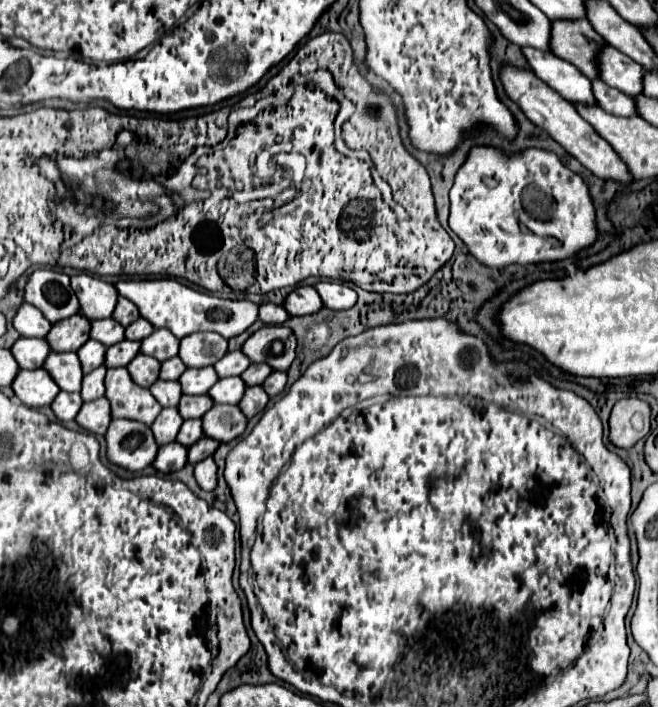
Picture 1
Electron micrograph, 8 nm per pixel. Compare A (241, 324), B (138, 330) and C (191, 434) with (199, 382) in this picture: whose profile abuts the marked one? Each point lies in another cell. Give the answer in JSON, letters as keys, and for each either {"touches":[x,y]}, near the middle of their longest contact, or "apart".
{"A":"apart","B":"apart","C":"apart"}

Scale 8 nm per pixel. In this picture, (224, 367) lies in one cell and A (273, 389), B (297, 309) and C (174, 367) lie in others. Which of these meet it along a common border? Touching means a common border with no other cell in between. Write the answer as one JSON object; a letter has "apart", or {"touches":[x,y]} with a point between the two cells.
{"A":"apart","B":"apart","C":"apart"}

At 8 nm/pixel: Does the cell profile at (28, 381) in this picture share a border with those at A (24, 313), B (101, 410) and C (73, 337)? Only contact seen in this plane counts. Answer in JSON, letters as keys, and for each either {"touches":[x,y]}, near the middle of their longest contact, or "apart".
{"A":"apart","B":"apart","C":"apart"}

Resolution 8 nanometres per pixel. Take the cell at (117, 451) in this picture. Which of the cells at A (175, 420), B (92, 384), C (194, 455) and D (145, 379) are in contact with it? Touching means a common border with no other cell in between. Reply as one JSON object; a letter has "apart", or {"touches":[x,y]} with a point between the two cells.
{"A":{"touches":[154,437]},"B":"apart","C":"apart","D":"apart"}

